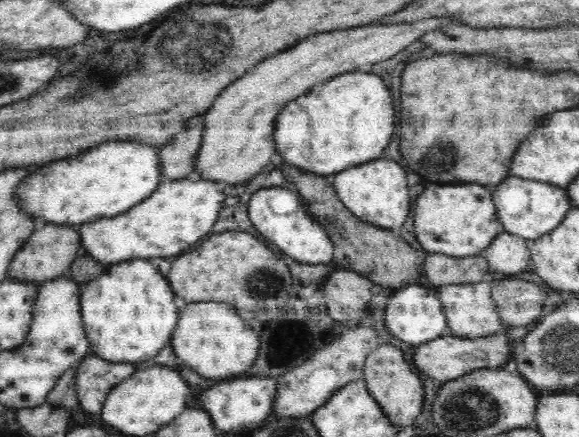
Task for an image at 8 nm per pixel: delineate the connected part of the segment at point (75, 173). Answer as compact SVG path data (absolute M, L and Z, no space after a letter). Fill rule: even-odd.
M104 142L91 148L79 156L55 160L55 164L43 166L31 178L23 180L21 188L18 187L17 196L19 204L31 216L49 222L49 224L81 224L99 220L103 216L117 216L121 212L131 210L145 198L149 198L162 184L161 163L159 163L160 150L149 144L137 142Z

